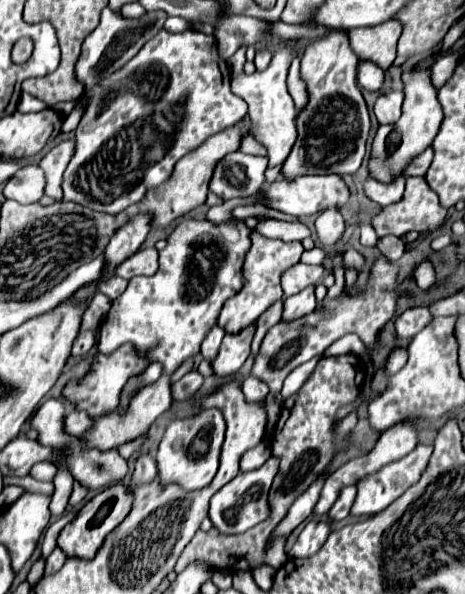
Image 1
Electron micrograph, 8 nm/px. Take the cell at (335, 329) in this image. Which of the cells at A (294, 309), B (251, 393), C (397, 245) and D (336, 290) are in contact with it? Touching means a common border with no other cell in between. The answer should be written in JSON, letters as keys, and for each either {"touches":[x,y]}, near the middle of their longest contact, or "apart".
{"A":{"touches":[299,318]},"B":{"touches":[263,382]},"C":{"touches":[387,259]},"D":{"touches":[334,298]}}

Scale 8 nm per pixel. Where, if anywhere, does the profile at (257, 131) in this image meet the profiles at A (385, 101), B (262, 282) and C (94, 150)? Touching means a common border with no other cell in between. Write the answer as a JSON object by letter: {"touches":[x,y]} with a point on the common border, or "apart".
{"A":"apart","B":"apart","C":{"touches":[238,96]}}

